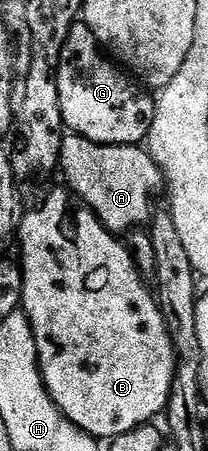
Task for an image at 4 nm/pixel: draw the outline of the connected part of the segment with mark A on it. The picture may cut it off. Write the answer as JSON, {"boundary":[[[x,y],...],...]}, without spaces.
{"boundary":[[[75,135],[65,136],[58,169],[68,176],[67,188],[84,200],[81,202],[100,218],[100,222],[112,233],[124,235],[149,220],[152,196],[159,185],[161,188],[162,174],[147,148],[140,145],[111,146],[112,161],[104,161],[104,153],[105,146]]]}

